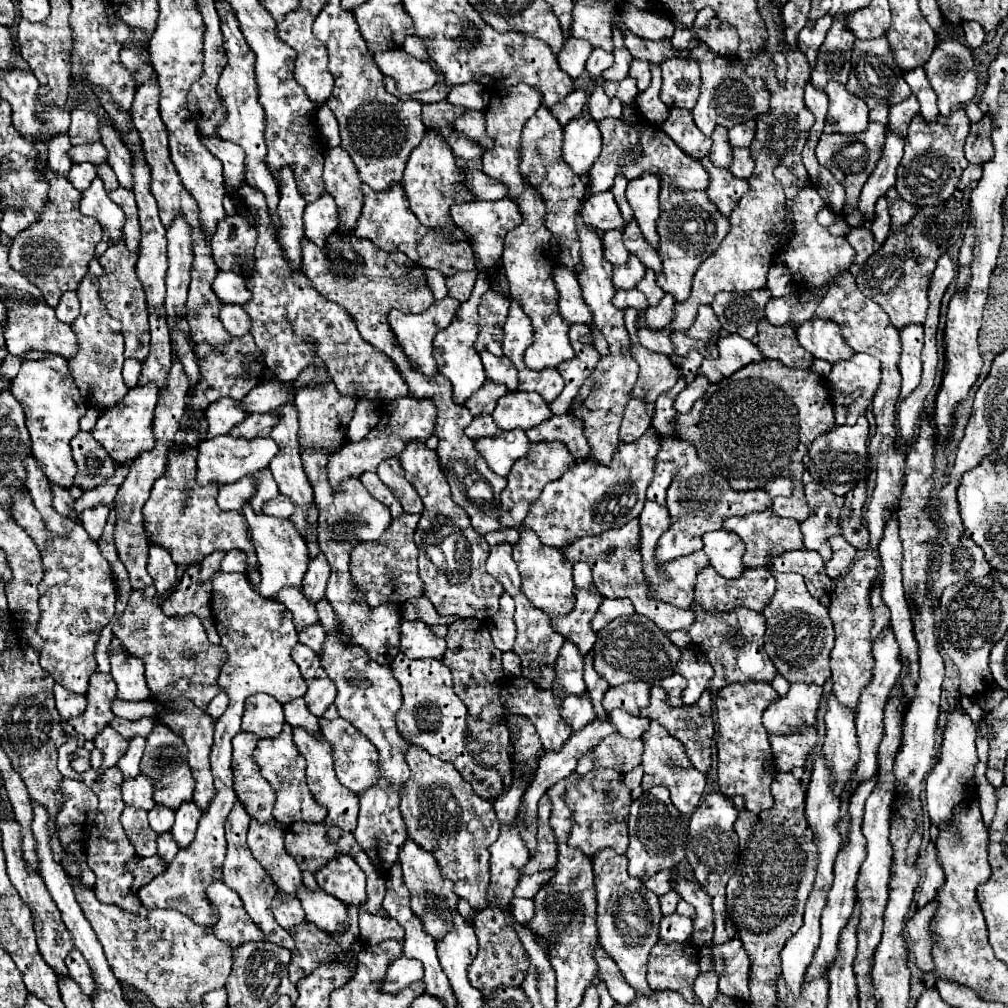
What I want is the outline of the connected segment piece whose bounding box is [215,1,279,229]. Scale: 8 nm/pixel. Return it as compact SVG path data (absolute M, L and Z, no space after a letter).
M219 3L217 9L221 11L221 29L223 29L223 47L225 47L225 53L229 57L229 63L219 79L219 85L217 85L217 93L225 105L225 121L219 125L219 129L215 129L215 133L225 141L233 141L237 143L239 147L243 147L245 151L245 181L263 191L265 197L267 197L267 205L269 205L269 211L271 211L271 217L275 221L275 229L279 229L279 219L275 215L275 209L277 209L277 201L279 201L279 189L269 173L269 169L263 165L263 157L267 155L267 147L265 147L265 139L263 139L263 131L265 131L265 113L263 113L263 107L259 105L259 99L257 99L257 81L255 81L255 53L251 53L251 47L247 45L241 29L239 29L239 19L235 17L235 11L231 7L227 7L227 3Z

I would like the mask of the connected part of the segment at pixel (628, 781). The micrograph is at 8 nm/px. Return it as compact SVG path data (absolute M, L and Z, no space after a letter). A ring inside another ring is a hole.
M639 765L639 767L635 767L633 771L625 773L625 785L627 785L631 791L635 791L635 789L639 789L639 785L641 785L641 777L643 777L643 769L641 769L641 765Z

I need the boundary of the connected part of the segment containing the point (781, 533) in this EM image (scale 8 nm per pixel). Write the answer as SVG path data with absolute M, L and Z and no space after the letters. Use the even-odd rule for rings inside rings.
M765 509L763 513L751 513L751 517L729 517L723 525L727 531L737 533L747 551L743 555L743 561L747 567L765 567L769 557L775 557L779 553L785 551L793 551L793 549L803 549L803 537L799 531L799 521L795 519L783 519L779 515L775 515L771 509Z

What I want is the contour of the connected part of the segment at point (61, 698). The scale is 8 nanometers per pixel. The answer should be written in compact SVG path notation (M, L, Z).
M55 685L55 701L57 701L57 711L61 713L61 717L65 721L81 715L85 709L85 697L71 693L71 691L63 689L61 685Z

